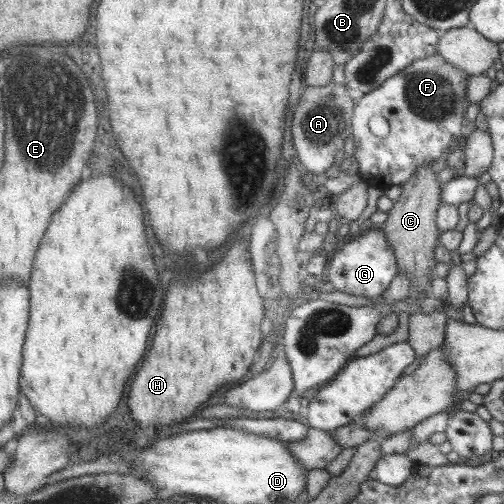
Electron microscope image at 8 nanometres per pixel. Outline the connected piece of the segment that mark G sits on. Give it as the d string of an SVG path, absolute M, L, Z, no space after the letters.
M368 230L348 237L335 246L330 266L321 280L331 282L334 290L356 297L379 297L390 288L396 275L396 262L392 248L387 244L383 231Z

